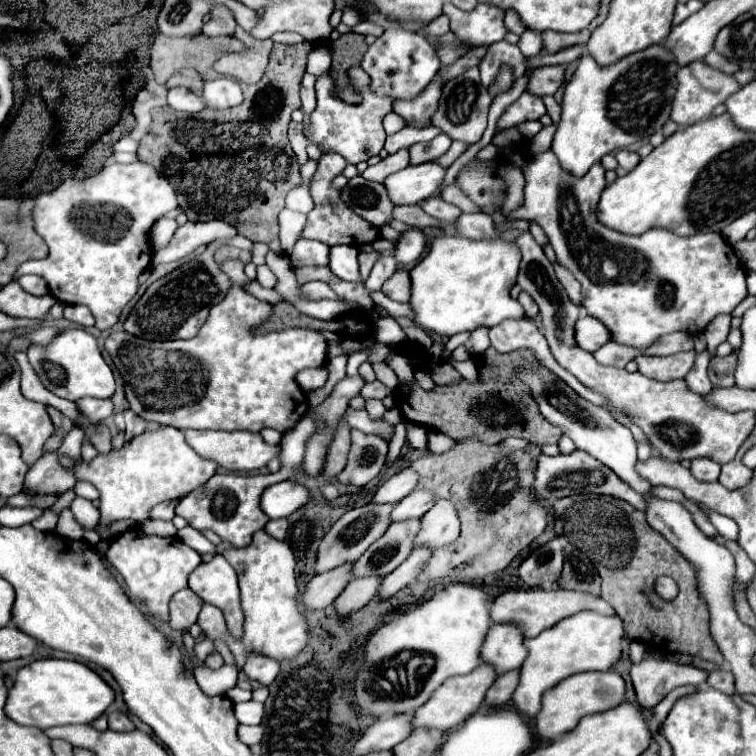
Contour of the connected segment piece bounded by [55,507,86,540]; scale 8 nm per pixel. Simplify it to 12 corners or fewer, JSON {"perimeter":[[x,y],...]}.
{"perimeter":[[68,507],[60,513],[55,531],[66,539],[82,540],[86,529]]}

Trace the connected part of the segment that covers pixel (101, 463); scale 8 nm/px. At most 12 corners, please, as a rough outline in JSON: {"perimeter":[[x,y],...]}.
{"perimeter":[[175,427],[145,431],[89,463],[105,529],[201,487],[217,463]]}

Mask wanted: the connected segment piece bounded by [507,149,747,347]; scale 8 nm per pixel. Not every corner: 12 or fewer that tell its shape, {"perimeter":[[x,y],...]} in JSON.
{"perimeter":[[549,149],[507,219],[545,231],[613,341],[697,335],[747,297],[721,233],[625,235]]}

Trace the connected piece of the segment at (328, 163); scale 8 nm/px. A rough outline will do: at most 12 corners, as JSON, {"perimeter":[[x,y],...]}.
{"perimeter":[[323,153],[309,183],[305,239],[361,247],[381,229],[345,207],[333,179],[349,163]]}

